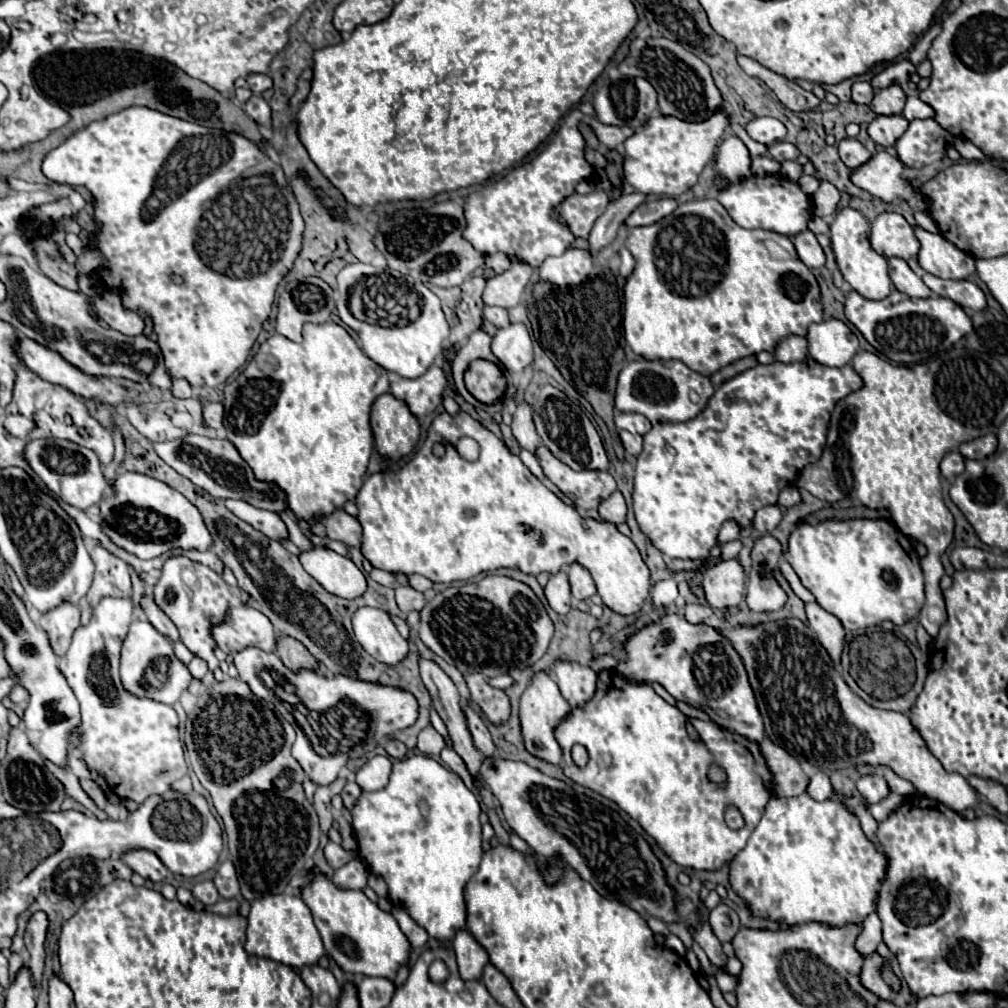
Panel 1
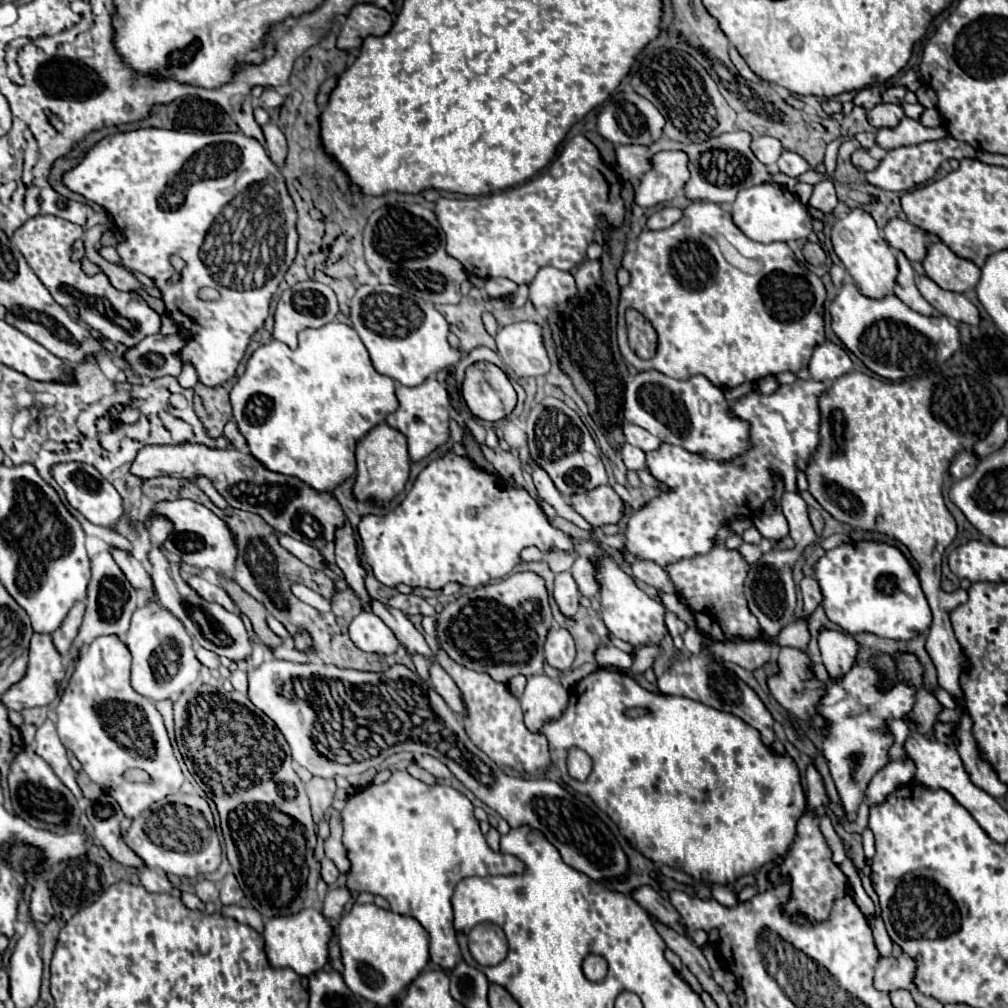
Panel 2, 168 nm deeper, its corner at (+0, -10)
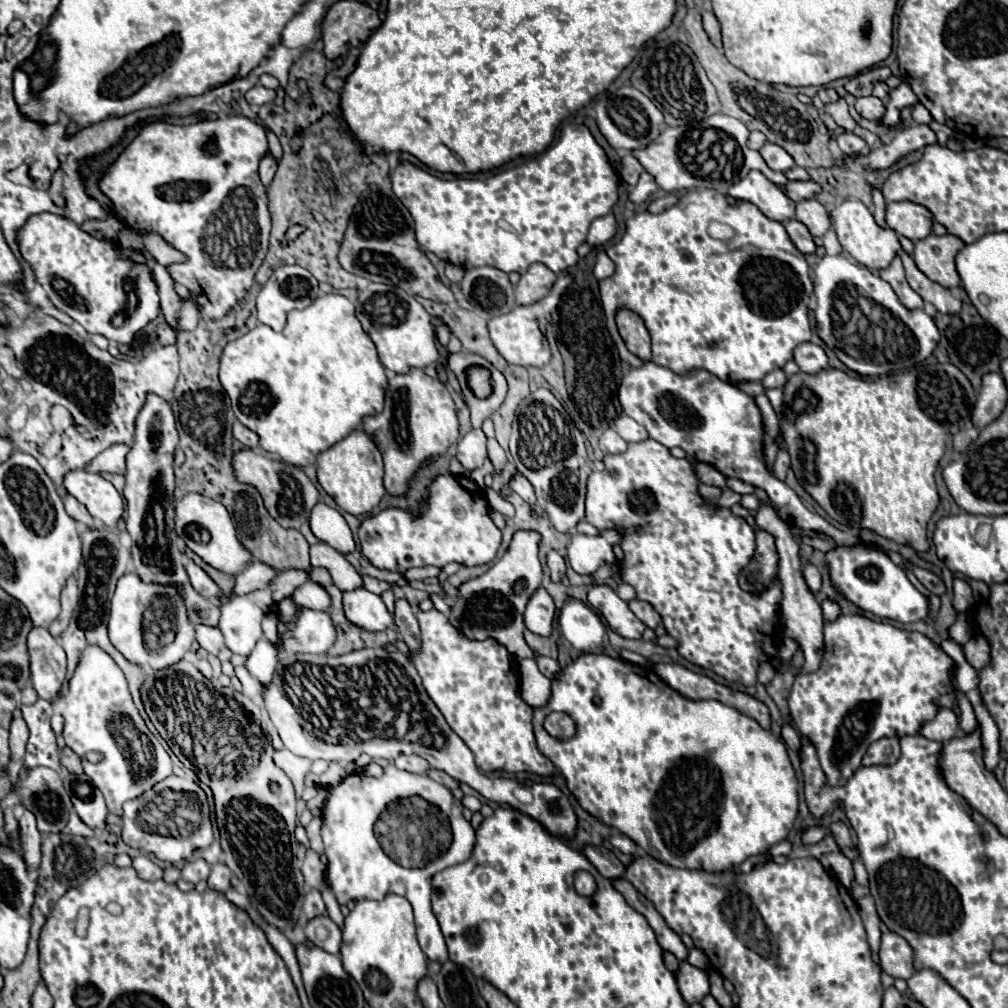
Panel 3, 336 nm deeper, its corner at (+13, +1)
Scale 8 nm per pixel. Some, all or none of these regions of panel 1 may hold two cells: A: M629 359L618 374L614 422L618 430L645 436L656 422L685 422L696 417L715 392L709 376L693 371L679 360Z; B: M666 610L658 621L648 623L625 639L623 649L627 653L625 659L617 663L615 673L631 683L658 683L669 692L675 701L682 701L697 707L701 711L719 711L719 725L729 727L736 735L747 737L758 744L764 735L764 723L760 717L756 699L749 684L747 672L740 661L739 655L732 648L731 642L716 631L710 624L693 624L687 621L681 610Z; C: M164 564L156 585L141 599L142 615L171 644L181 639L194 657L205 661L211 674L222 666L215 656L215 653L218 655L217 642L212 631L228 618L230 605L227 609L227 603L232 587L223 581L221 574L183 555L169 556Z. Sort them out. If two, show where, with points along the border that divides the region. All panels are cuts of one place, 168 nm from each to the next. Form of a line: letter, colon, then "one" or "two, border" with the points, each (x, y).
A: two, border (617, 413), (620, 411), (640, 412), (651, 424)
B: one
C: two, border (148, 592), (151, 599), (173, 623), (181, 638)

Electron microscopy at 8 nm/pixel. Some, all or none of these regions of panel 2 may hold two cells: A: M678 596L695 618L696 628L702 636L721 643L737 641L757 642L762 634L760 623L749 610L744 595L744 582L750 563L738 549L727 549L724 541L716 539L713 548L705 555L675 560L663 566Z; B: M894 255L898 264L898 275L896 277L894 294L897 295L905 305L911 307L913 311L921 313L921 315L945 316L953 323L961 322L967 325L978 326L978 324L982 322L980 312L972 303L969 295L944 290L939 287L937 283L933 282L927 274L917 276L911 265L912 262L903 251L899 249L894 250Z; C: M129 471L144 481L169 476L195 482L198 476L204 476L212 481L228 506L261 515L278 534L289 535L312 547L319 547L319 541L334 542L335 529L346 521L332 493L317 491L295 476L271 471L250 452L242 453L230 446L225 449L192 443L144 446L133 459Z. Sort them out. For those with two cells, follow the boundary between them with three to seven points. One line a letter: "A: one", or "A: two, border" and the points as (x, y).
A: one
B: two, border (917, 276), (915, 286), (918, 292), (937, 314)
C: one

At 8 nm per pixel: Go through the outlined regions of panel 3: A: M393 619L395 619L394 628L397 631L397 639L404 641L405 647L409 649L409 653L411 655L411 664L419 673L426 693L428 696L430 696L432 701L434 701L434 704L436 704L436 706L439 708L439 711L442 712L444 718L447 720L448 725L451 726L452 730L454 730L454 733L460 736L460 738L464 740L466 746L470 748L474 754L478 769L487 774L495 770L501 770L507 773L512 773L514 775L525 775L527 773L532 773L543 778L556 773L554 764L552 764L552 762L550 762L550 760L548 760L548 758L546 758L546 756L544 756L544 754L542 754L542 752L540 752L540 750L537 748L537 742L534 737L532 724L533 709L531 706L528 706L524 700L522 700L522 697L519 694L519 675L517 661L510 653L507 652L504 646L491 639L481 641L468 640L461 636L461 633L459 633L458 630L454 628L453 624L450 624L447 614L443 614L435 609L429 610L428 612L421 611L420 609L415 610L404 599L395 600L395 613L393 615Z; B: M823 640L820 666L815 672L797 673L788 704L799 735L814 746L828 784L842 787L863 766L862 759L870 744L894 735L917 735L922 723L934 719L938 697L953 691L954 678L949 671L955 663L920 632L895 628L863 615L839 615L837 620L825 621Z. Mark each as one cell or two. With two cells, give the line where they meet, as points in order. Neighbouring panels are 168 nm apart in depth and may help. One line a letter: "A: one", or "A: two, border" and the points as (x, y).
A: two, border (416, 610), (414, 614), (418, 622), (419, 642), (417, 651), (410, 654)
B: one

